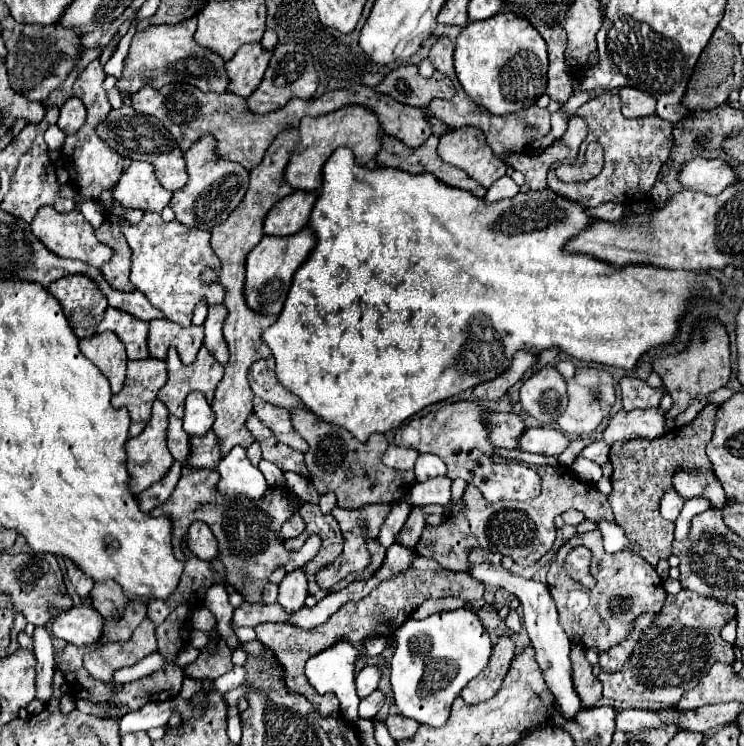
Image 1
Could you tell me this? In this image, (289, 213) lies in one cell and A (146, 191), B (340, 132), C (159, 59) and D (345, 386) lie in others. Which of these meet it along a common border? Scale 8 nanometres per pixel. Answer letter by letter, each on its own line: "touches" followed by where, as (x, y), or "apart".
A: apart
B: touches (306, 189)
C: apart
D: touches (313, 206)

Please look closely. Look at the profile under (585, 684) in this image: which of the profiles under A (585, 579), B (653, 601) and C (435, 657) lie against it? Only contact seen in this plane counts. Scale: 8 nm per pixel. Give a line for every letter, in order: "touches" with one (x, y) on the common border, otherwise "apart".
A: apart
B: touches (579, 641)
C: apart

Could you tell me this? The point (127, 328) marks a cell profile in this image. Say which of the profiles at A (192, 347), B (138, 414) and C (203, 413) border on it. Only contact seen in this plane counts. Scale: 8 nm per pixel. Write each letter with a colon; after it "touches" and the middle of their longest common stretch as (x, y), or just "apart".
A: touches (146, 339)
B: touches (138, 359)
C: apart

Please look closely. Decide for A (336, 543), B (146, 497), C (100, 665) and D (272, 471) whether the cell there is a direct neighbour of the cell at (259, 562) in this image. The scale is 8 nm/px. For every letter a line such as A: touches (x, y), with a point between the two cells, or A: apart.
A: touches (302, 545)
B: touches (171, 492)
C: touches (151, 620)
D: touches (277, 487)

